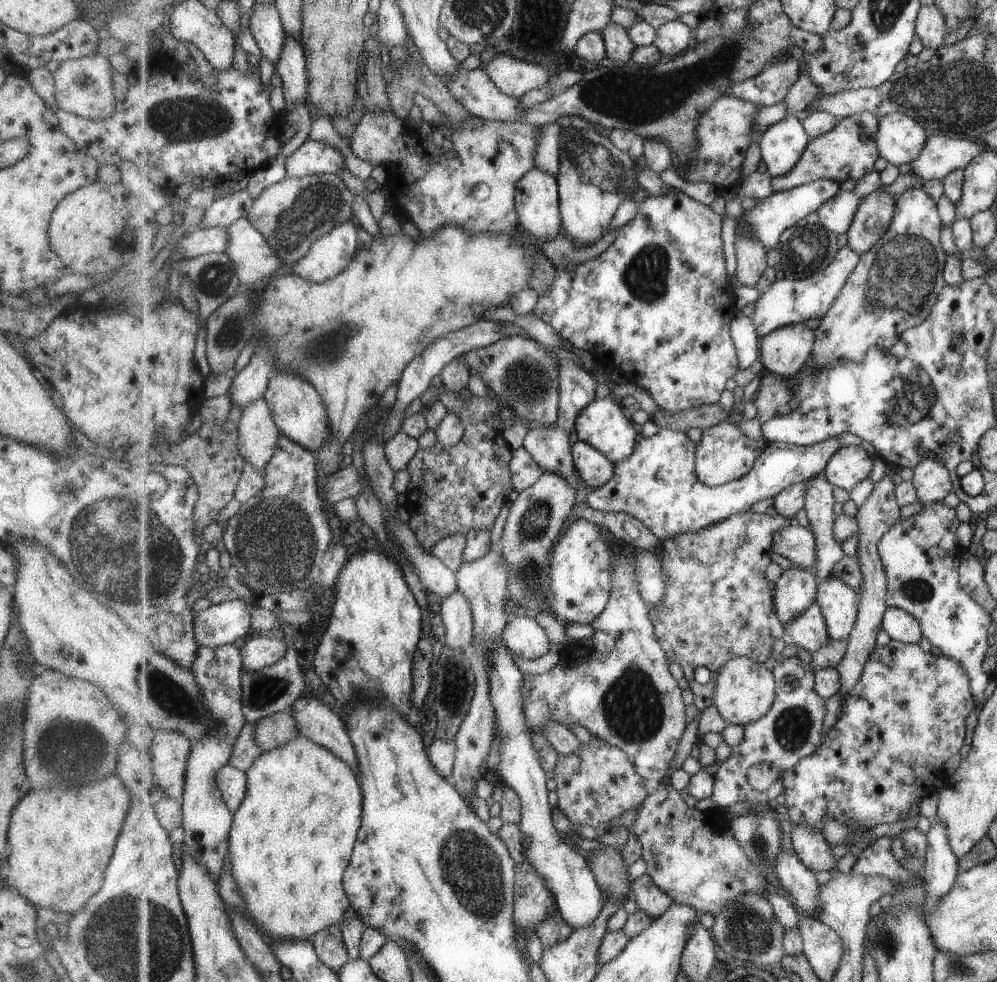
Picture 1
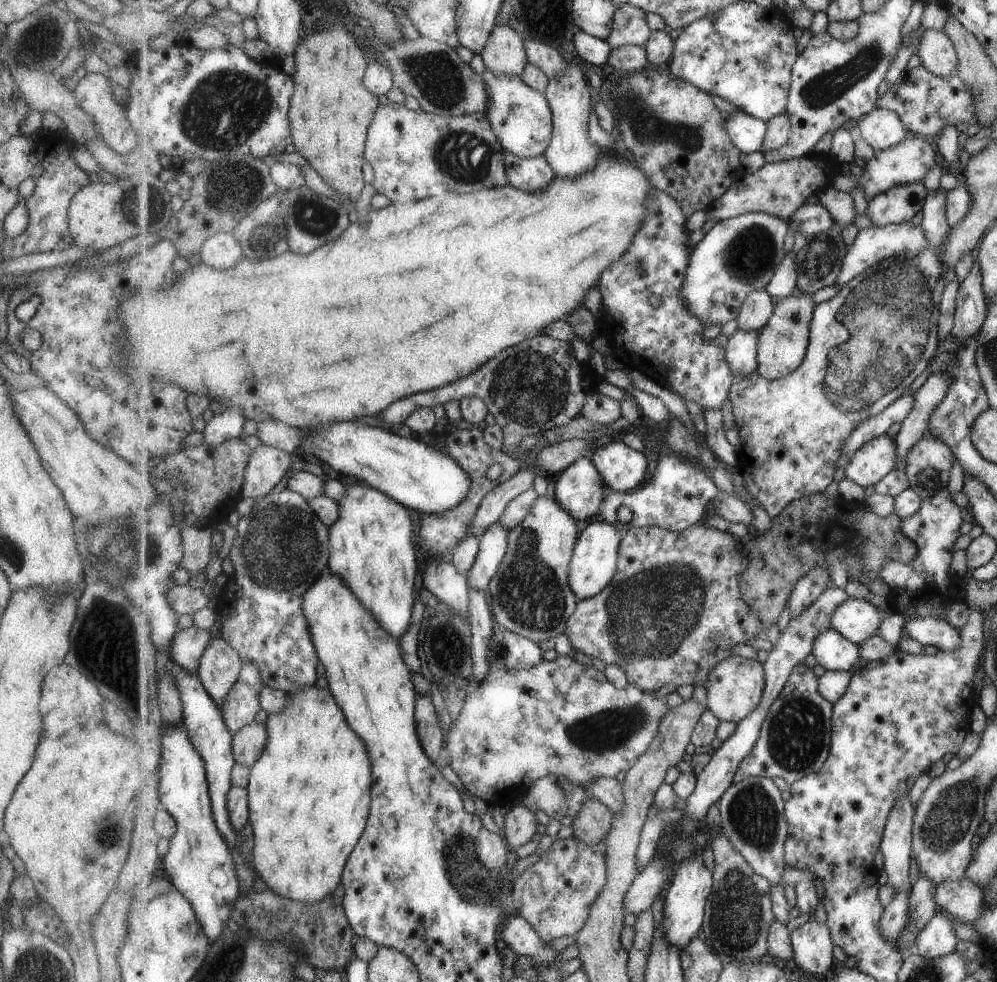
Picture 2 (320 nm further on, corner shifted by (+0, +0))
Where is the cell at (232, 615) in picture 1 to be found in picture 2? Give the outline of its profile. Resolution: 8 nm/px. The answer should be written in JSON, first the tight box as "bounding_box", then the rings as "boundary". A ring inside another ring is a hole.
{"bounding_box":[173,625,213,674],"boundary":[[[193,625],[181,630],[173,640],[173,660],[185,670],[198,674],[200,663],[211,640],[213,638],[209,629],[203,630]]]}

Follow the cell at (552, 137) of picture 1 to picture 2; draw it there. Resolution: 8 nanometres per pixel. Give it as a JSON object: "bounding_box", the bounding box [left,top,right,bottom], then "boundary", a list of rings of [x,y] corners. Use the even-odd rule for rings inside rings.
{"bounding_box":[482,70,554,158],"boundary":[[[487,70],[482,76],[489,92],[486,114],[504,150],[519,158],[545,156],[554,132],[553,111],[546,94],[525,84],[525,80],[519,74],[495,74],[493,70]]]}

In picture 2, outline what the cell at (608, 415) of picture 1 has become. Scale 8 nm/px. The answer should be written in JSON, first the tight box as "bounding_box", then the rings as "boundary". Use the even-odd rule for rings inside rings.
{"bounding_box":[592,440,652,491],"boundary":[[[617,440],[596,448],[592,460],[613,491],[635,491],[647,481],[652,469],[650,455]]]}

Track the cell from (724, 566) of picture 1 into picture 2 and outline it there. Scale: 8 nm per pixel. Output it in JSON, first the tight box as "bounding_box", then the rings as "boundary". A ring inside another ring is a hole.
{"bounding_box":[564,522,763,692],"boundary":[[[703,522],[695,524],[685,531],[666,530],[660,527],[631,527],[626,536],[621,540],[619,550],[620,558],[618,570],[614,580],[595,598],[583,600],[579,602],[575,615],[570,620],[567,630],[564,634],[569,636],[571,644],[575,651],[581,651],[590,657],[599,658],[605,664],[619,664],[627,672],[630,683],[635,686],[647,690],[647,692],[658,692],[665,684],[675,684],[675,686],[683,686],[683,684],[697,686],[705,685],[711,672],[722,663],[724,659],[732,656],[732,650],[738,644],[752,642],[756,637],[763,635],[763,620],[761,616],[755,612],[755,608],[751,608],[751,604],[743,598],[741,589],[741,574],[748,567],[748,549],[746,544],[741,542],[741,538],[735,538],[733,534],[727,531],[721,532],[713,527],[707,526]]]}

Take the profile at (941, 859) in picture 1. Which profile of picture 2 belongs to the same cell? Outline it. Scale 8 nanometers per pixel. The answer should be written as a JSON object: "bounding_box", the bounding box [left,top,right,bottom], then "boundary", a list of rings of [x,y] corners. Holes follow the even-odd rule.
{"bounding_box":[916,909,958,958],"boundary":[[[942,909],[935,912],[935,916],[931,918],[931,922],[927,922],[927,926],[919,932],[917,936],[916,952],[925,958],[941,958],[950,954],[958,944],[955,931],[951,922],[942,913]]]}

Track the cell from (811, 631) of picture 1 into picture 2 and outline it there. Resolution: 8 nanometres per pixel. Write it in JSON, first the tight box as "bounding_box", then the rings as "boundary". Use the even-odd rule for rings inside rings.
{"bounding_box":[812,627,861,672],"boundary":[[[834,627],[817,636],[812,655],[826,671],[849,672],[861,660],[859,645],[845,638]]]}

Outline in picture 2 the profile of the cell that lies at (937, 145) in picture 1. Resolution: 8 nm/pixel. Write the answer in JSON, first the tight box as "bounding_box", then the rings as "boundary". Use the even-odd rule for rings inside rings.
{"bounding_box":[833,138,938,202],"boundary":[[[907,138],[901,144],[897,144],[895,148],[887,148],[887,150],[879,150],[875,152],[874,157],[867,162],[864,167],[864,173],[859,176],[853,176],[845,171],[837,172],[833,179],[833,186],[841,192],[853,192],[855,188],[861,188],[866,195],[866,201],[869,202],[877,196],[892,190],[895,186],[903,186],[905,184],[915,184],[922,182],[927,176],[927,172],[932,166],[937,166],[935,158],[938,151],[935,151],[933,144],[926,138]]]}

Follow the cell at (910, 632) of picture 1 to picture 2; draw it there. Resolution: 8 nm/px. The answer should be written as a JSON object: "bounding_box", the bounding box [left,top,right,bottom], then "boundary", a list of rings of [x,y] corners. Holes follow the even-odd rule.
{"bounding_box":[904,616,959,652],"boundary":[[[937,616],[909,618],[904,628],[907,638],[919,642],[923,647],[932,645],[938,651],[951,652],[959,642],[959,629]]]}

